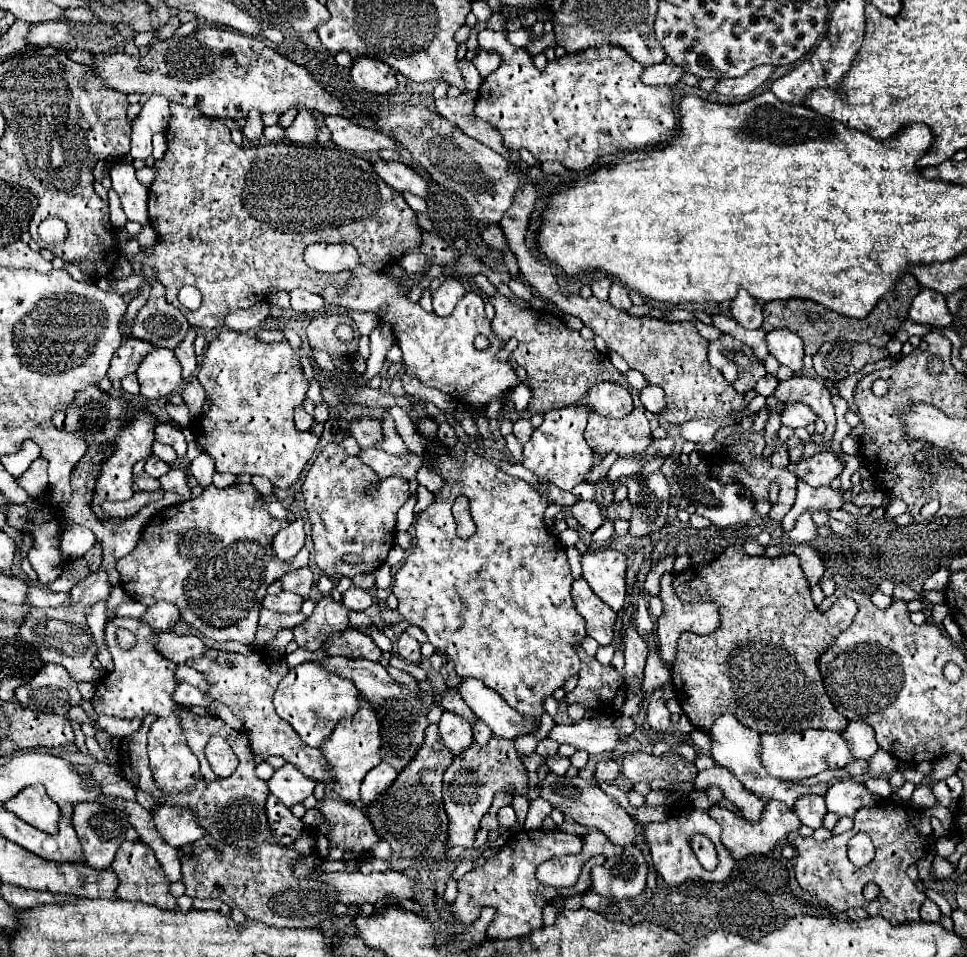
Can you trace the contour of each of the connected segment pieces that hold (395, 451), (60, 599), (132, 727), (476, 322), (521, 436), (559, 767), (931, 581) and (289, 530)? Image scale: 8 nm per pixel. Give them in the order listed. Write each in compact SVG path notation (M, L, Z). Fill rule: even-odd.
M382 425L382 429L384 429L384 435L386 435L386 443L382 443L380 447L386 451L386 453L392 453L392 455L408 455L410 451L408 451L408 447L404 445L404 441L402 441L402 437L396 433L396 427L394 425Z
M28 585L28 603L32 607L56 607L68 601L68 593L46 593L40 585Z
M98 715L98 725L112 737L128 737L132 735L138 727L140 727L140 719L134 721L126 721L126 719L114 719L114 717L106 717L106 715Z
M356 267L352 283L346 289L336 289L330 285L322 293L328 303L348 307L352 311L372 311L378 313L382 321L392 325L398 347L404 355L406 373L416 375L424 385L440 389L442 393L470 405L488 405L492 397L504 393L518 385L516 373L508 363L498 363L496 353L502 349L502 341L492 333L490 321L484 313L484 299L468 291L448 317L438 317L436 313L426 313L418 303L406 299L406 291L400 283L392 281L384 273L372 273L366 267ZM388 309L388 311L382 311ZM484 335L490 339L488 349L476 351L474 337Z
M518 419L516 423L514 423L514 435L518 437L518 441L524 445L528 439L530 439L530 435L532 435L532 423L530 423L530 419Z
M552 755L552 757L546 759L546 765L548 765L548 769L550 769L552 773L564 775L564 773L568 771L568 767L570 767L570 761L564 759L564 757L560 757L560 755Z
M938 569L934 575L930 575L924 581L924 589L936 589L936 591L944 591L948 585L948 569Z
M296 519L288 527L280 529L274 537L274 552L282 561L293 559L304 547L304 521Z

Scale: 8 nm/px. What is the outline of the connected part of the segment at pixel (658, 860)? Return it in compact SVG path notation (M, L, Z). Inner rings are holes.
M692 807L690 811L686 809L686 811L680 811L678 815L670 815L664 823L646 823L644 831L646 831L646 841L648 841L650 853L652 853L652 865L658 871L658 875L670 887L678 887L678 885L688 883L688 881L724 881L732 873L732 869L736 865L734 857L730 857L730 851L724 849L724 845L720 843L720 831L722 831L720 825L710 817L710 813L706 809ZM696 833L708 835L712 839L712 843L716 845L718 853L720 853L718 855L718 867L714 871L706 871L698 863L696 855L690 849L690 843L688 843L690 835L696 835Z

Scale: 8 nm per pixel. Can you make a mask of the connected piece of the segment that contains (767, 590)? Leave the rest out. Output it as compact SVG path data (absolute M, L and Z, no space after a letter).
M730 545L724 549L724 553L720 557L716 557L714 561L710 561L708 565L690 565L686 571L682 573L672 573L674 575L674 593L678 595L678 599L682 601L692 601L692 599L698 599L700 595L710 595L714 599L716 605L720 605L720 615L722 615L722 623L720 627L710 633L710 635L694 635L694 633L682 633L680 639L678 639L678 655L674 659L674 665L670 669L672 673L672 683L674 683L674 691L676 691L676 699L680 703L680 707L684 709L684 713L688 715L690 723L700 729L700 731L710 731L716 717L722 715L722 713L732 713L742 725L746 725L748 729L754 729L758 733L776 733L778 731L804 731L804 729L832 729L832 731L844 731L848 721L834 709L830 697L824 693L824 681L822 681L822 675L818 673L818 655L826 653L826 649L830 647L830 643L834 641L834 637L842 631L842 629L848 629L854 621L854 617L858 611L858 607L855 601L852 601L850 597L842 597L838 599L826 613L820 613L810 597L810 585L808 581L804 579L804 573L798 565L798 557L796 555L784 555L784 557L750 557L750 555L744 555L740 553L740 547L738 545Z

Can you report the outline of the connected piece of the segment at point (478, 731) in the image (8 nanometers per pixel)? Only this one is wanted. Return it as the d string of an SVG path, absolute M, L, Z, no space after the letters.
M474 719L474 723L472 723L472 733L474 733L474 741L478 741L482 745L488 743L488 739L492 735L490 727L484 721L478 721L478 719Z

